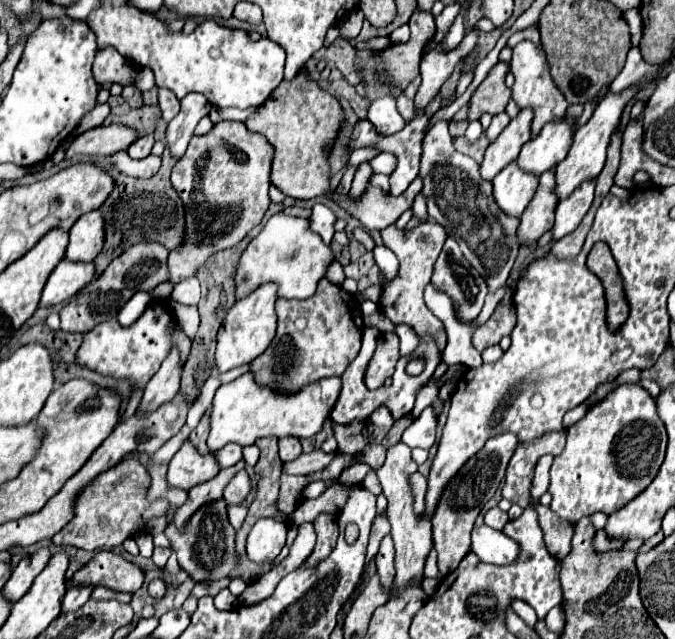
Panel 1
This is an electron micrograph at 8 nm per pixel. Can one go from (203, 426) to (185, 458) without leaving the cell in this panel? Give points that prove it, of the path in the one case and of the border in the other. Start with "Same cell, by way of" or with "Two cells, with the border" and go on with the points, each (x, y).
Two cells, with the border (189, 440), (198, 448), (198, 451), (201, 454), (208, 454), (209, 452)

